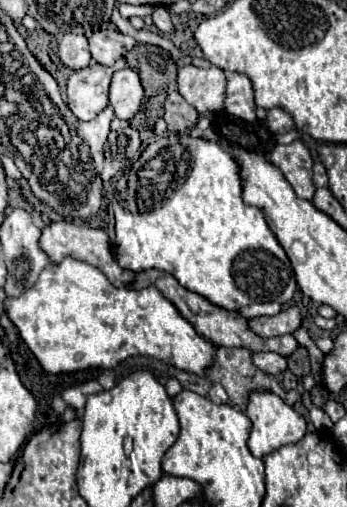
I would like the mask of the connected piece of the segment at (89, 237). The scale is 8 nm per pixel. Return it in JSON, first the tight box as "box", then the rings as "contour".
{"box":[40,220,134,288],"contour":[[[64,220],[60,222],[50,222],[42,228],[42,236],[40,236],[40,248],[48,254],[48,258],[56,264],[60,264],[66,256],[72,256],[76,260],[88,262],[92,266],[96,266],[98,270],[102,270],[102,274],[106,274],[106,278],[110,280],[110,284],[124,288],[134,280],[134,272],[124,270],[118,266],[116,258],[110,252],[110,240],[108,234],[100,228],[90,228],[90,226],[78,226],[78,224],[68,224]]]}

